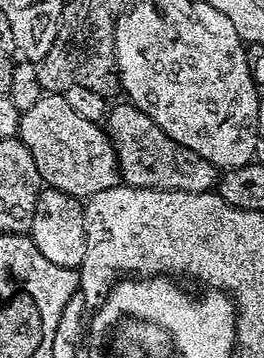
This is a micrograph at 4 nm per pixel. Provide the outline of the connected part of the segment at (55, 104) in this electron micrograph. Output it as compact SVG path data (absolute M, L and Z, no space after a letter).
M61 93L45 94L33 107L28 107L26 113L21 114L17 138L24 143L24 147L28 147L28 151L32 151L32 159L36 159L36 167L40 171L43 182L45 182L49 188L59 189L60 191L64 191L68 195L72 195L79 199L89 199L92 195L96 195L96 191L108 191L108 187L119 184L120 174L118 171L118 156L116 155L114 145L111 143L109 135L106 134L105 128L97 121L89 121L88 119L82 118L79 113L68 104L68 99L65 95Z

